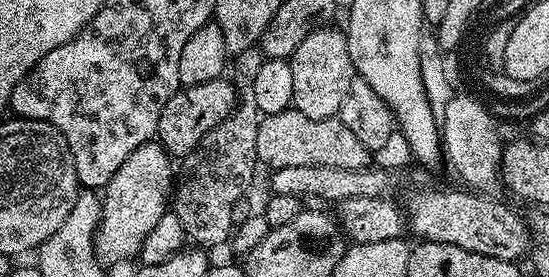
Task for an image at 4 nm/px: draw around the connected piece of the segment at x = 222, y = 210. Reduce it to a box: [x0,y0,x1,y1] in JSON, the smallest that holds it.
[172,47,264,250]

